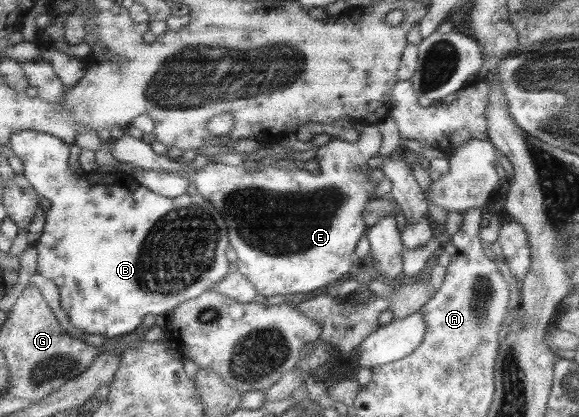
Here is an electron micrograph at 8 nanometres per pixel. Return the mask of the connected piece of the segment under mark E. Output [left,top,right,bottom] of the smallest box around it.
[73,124,382,297]

